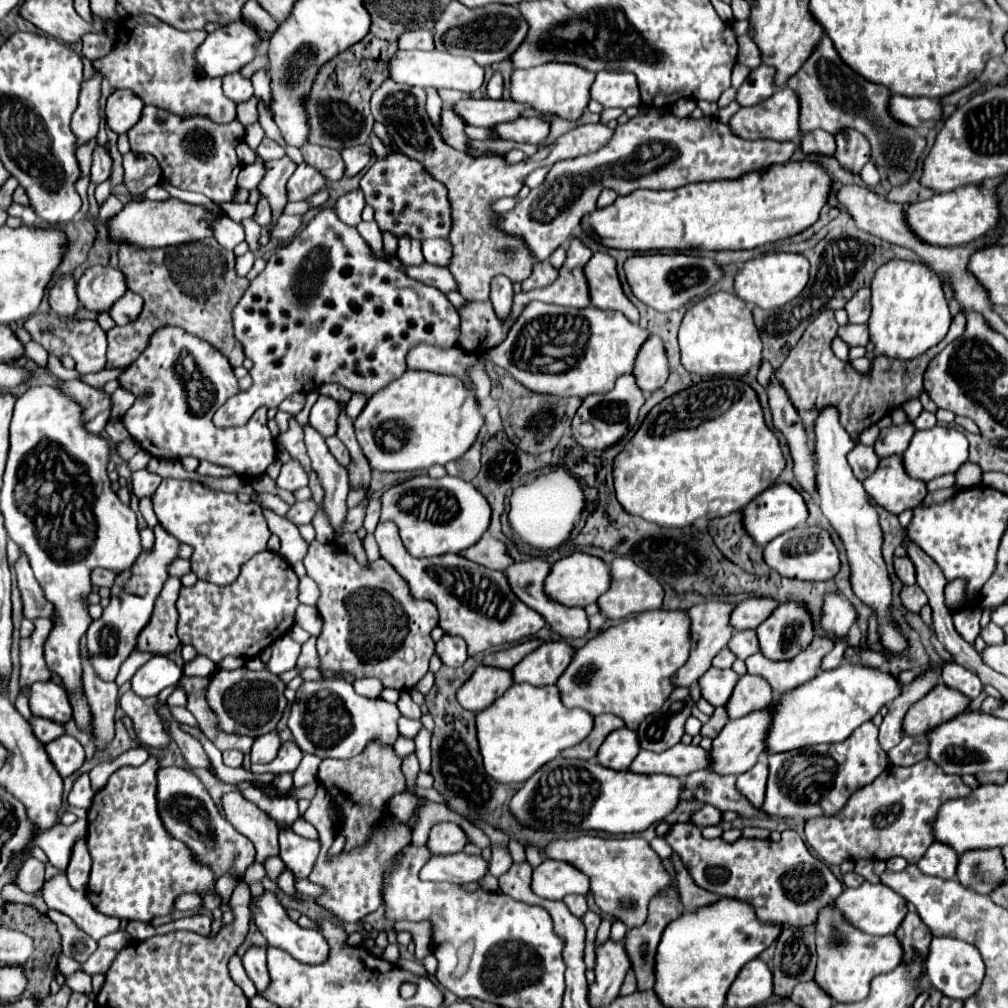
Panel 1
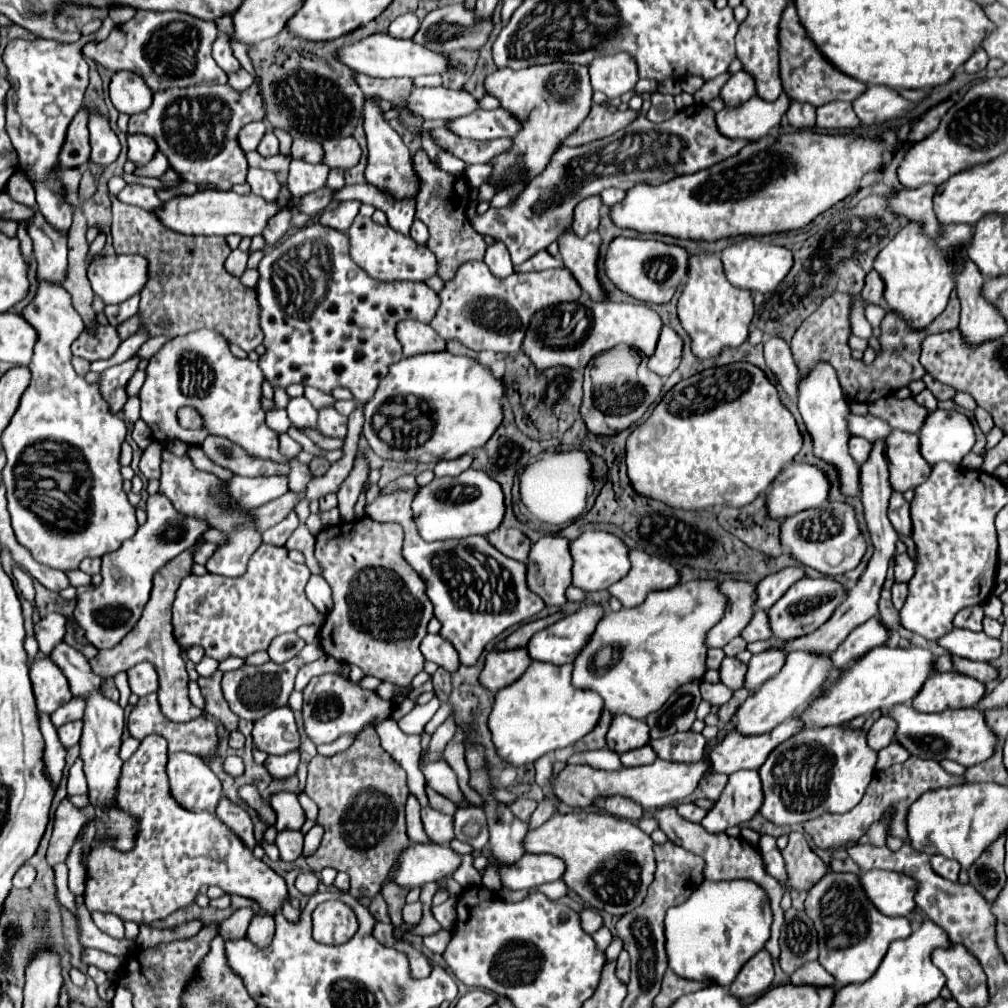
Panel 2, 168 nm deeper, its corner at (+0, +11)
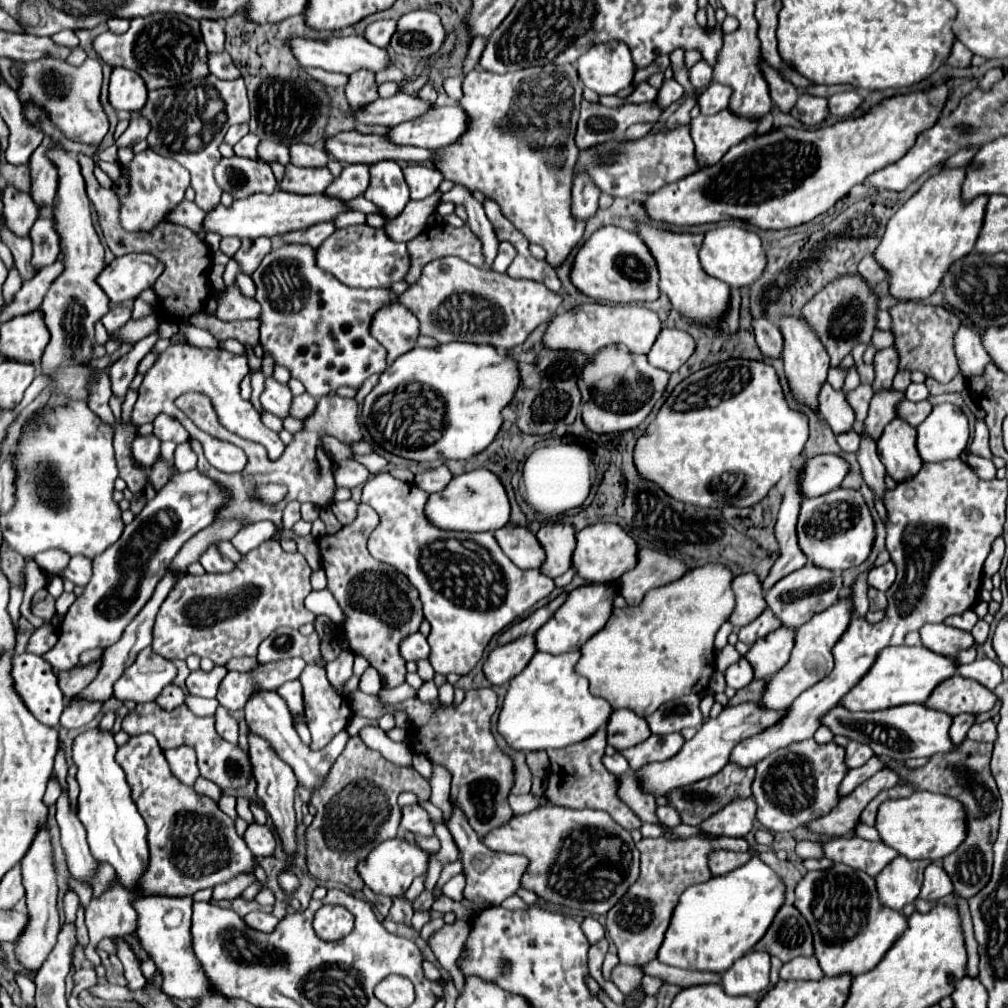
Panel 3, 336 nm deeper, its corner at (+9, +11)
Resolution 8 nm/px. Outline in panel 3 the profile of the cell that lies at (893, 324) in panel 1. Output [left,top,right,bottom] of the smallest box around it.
[876,166,988,300]

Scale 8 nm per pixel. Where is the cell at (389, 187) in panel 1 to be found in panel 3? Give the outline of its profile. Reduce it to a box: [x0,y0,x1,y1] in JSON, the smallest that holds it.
[346,70,378,106]

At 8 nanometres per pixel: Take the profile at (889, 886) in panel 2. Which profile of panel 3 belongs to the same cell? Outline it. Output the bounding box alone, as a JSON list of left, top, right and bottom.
[878,856,932,910]

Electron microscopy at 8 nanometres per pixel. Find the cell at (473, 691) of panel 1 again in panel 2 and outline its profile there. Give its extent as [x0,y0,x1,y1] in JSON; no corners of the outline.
[479,650,531,692]

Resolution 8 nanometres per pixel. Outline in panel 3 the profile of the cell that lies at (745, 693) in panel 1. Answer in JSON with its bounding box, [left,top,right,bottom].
[746,626,796,678]

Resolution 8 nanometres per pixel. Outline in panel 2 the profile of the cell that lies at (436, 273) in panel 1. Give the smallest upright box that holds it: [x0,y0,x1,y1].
[347,216,437,280]

